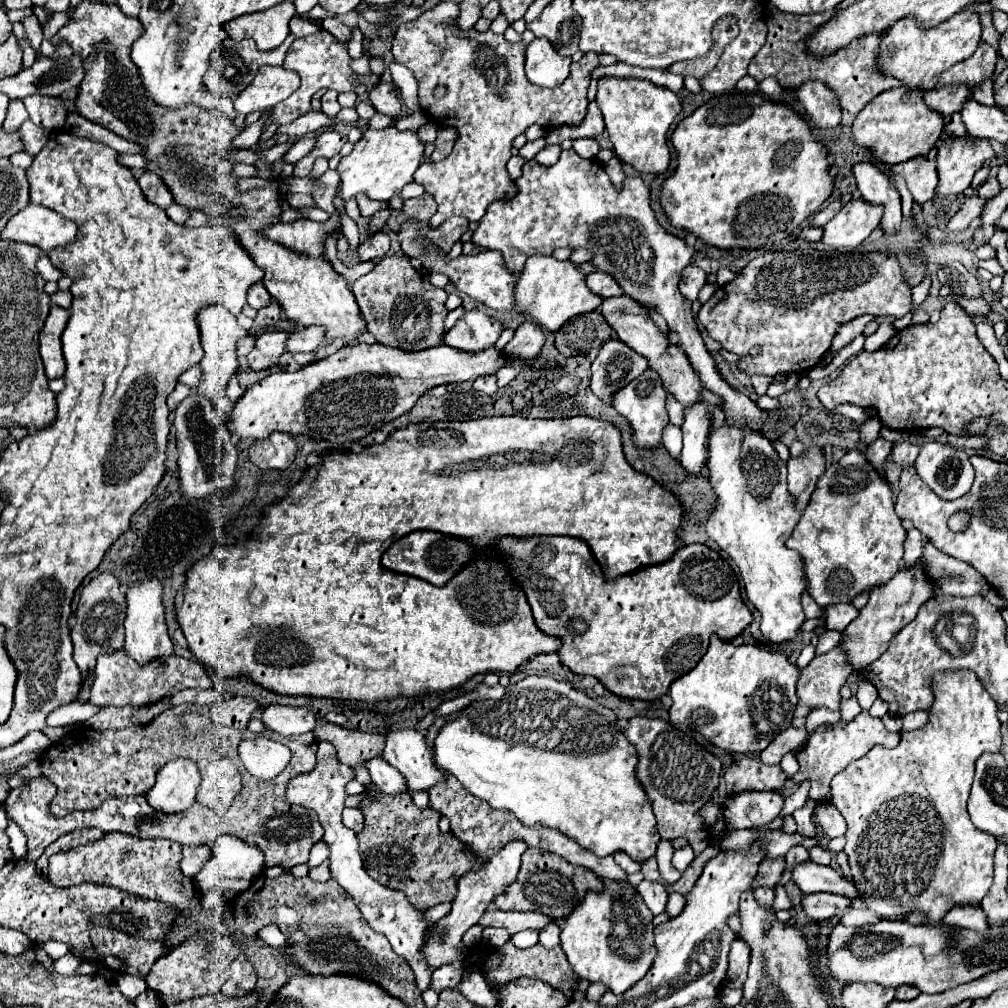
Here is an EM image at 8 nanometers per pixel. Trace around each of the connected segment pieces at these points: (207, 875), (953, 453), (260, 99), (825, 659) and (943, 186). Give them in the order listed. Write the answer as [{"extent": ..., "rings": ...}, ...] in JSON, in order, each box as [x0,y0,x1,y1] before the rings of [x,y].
[{"extent":[196,836,264,892],"rings":[[[218,836],[212,846],[212,852],[204,864],[204,868],[196,874],[196,886],[200,892],[216,890],[220,878],[240,878],[240,880],[254,880],[260,872],[264,860],[256,846],[248,846],[242,840],[232,836]]]},{"extent":[914,442,974,500],"rings":[[[942,442],[924,444],[914,468],[918,476],[944,500],[964,496],[974,484],[974,468],[968,454]]]},{"extent":[234,66,300,116],"rings":[[[264,66],[258,70],[252,84],[234,98],[238,114],[248,116],[252,112],[264,112],[278,102],[286,100],[300,86],[300,76],[282,66]]]},{"extent":[798,648,852,712],"rings":[[[832,648],[826,654],[814,656],[814,660],[802,668],[798,678],[798,704],[808,706],[810,710],[828,708],[832,712],[840,710],[840,688],[846,678],[852,674],[852,668],[844,668],[844,656]]]},{"extent":[934,142,994,200],"rings":[[[980,142],[976,148],[968,148],[964,144],[950,144],[938,150],[936,154],[936,168],[938,168],[938,186],[934,200],[944,200],[950,194],[964,192],[976,170],[992,158],[994,152],[990,144]]]}]

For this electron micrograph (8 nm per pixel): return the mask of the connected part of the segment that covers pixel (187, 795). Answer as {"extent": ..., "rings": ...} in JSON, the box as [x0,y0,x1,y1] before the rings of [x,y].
{"extent":[148,758,202,812],"rings":[[[176,758],[160,768],[148,802],[160,812],[182,812],[192,806],[202,782],[200,768],[190,758]]]}

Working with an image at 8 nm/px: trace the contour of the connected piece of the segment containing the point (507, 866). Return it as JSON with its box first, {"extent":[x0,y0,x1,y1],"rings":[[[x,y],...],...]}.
{"extent":[422,842,526,968],"rings":[[[510,842],[490,862],[486,862],[482,872],[470,872],[458,880],[458,892],[452,900],[452,910],[444,918],[440,918],[436,924],[432,924],[432,928],[428,930],[428,936],[426,936],[428,940],[424,940],[424,946],[422,946],[424,958],[428,960],[426,964],[430,968],[440,968],[444,964],[460,962],[466,958],[466,950],[462,952],[462,942],[460,942],[462,934],[480,920],[480,916],[484,914],[484,910],[492,902],[492,898],[496,894],[500,894],[506,888],[506,884],[510,884],[512,878],[516,878],[518,868],[520,868],[520,856],[524,850],[526,850],[524,842]]]}

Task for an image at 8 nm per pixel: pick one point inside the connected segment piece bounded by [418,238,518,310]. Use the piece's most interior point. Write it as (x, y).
(484, 277)

